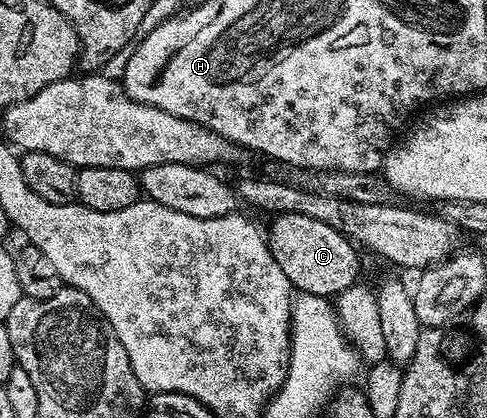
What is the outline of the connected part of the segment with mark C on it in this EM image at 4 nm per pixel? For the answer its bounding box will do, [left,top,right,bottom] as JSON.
[268,212,359,298]

